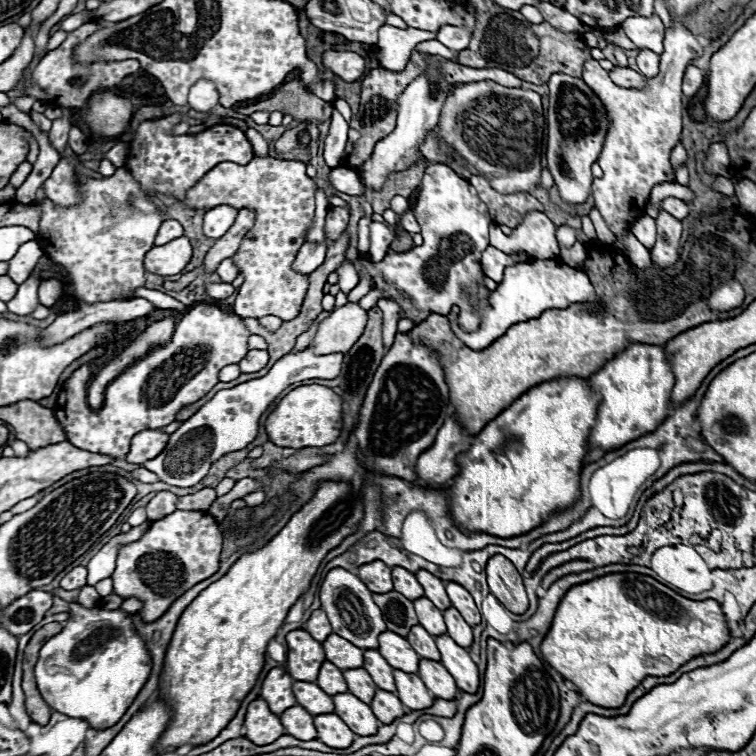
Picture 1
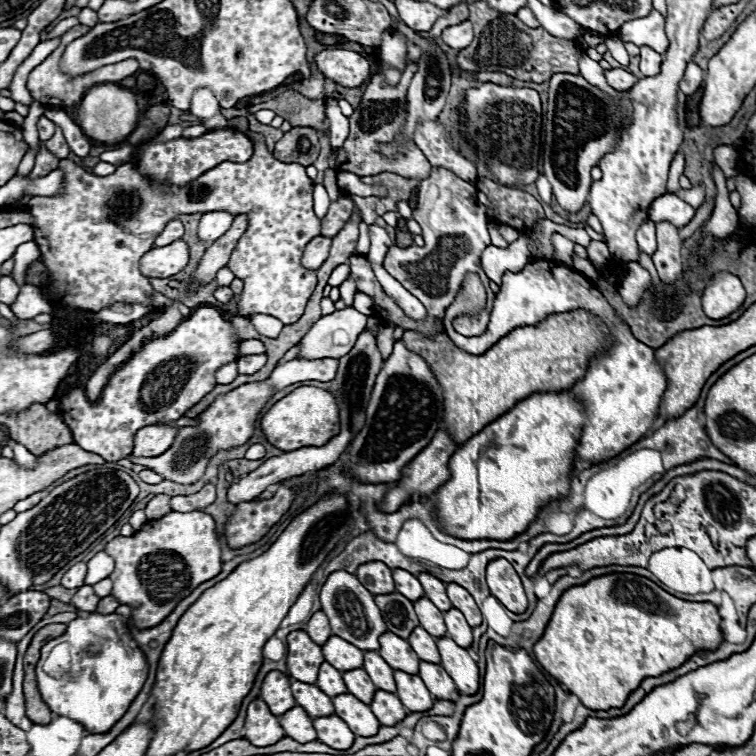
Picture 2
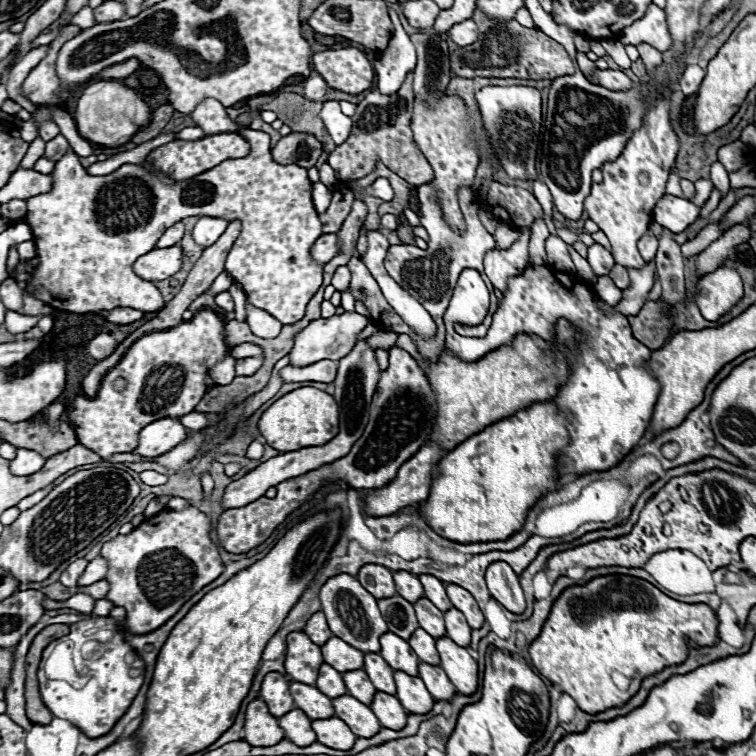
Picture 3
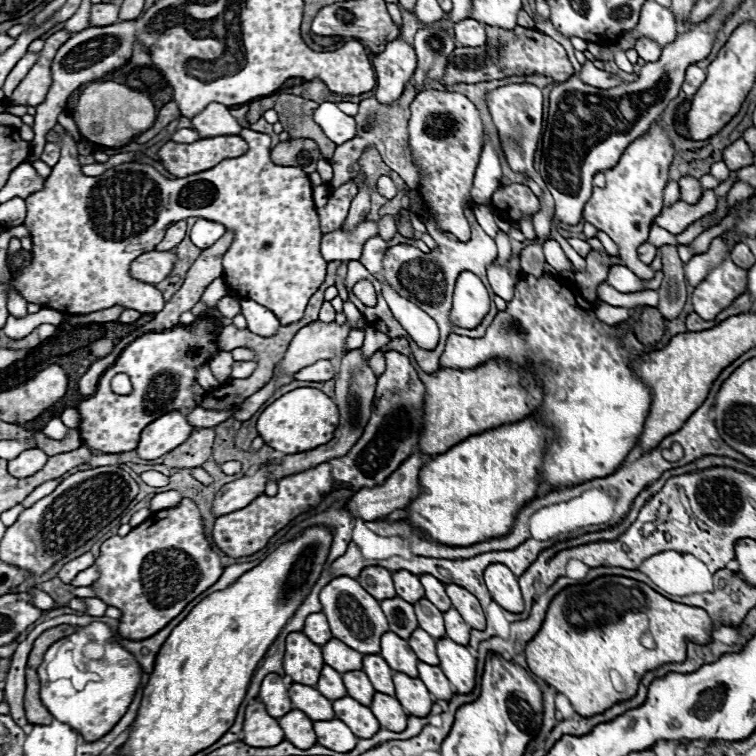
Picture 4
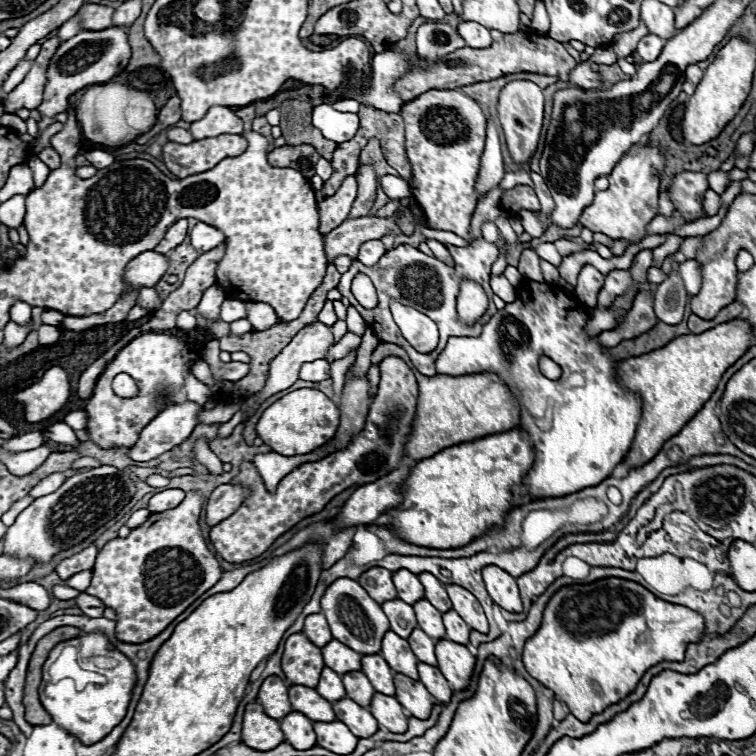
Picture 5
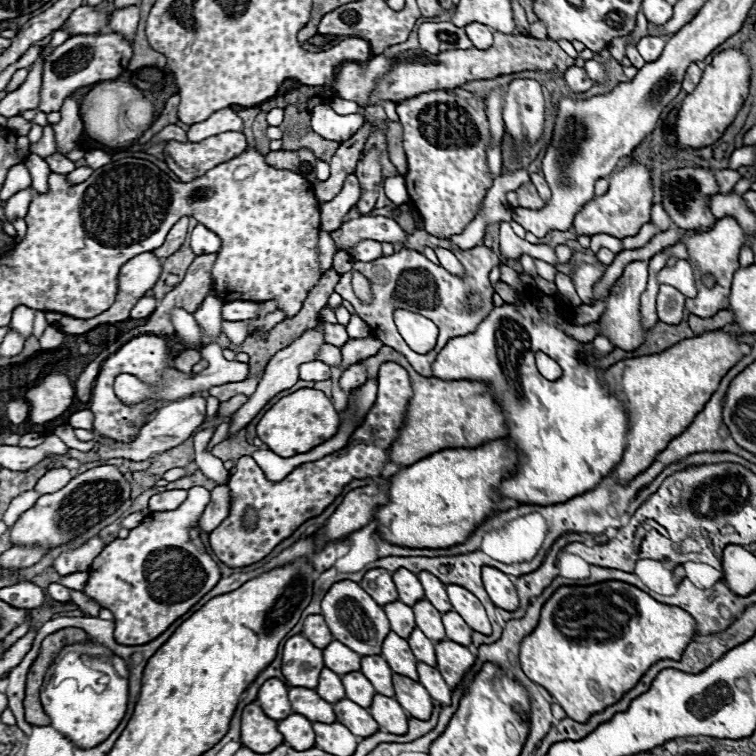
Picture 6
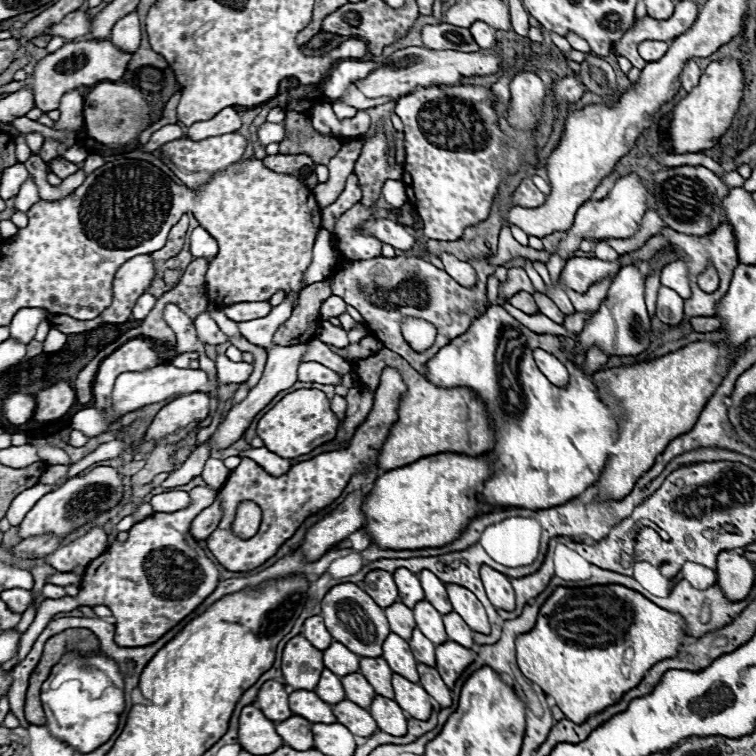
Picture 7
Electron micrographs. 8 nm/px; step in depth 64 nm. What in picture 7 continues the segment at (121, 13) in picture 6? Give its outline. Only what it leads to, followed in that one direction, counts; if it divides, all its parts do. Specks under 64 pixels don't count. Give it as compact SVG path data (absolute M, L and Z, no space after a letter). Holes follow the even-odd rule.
M130 12L122 20L118 20L116 26L112 28L110 40L112 40L112 44L116 48L122 48L122 52L134 54L138 50L138 46L140 46L140 22L138 22L138 14Z

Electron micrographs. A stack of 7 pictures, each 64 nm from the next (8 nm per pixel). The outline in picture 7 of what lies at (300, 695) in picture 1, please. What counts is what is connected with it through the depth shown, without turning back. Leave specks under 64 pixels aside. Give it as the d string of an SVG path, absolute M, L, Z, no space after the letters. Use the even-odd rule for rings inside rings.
M296 690L290 694L290 710L292 714L302 716L310 722L322 720L322 724L334 724L336 720L332 714L332 706L322 702L316 692L308 692L308 690Z

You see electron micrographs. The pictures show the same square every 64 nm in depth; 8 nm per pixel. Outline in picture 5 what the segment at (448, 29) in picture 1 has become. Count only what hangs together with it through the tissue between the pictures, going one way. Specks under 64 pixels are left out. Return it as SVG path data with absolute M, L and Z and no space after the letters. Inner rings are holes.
M462 22L462 24L458 24L458 32L460 32L460 36L466 40L466 44L470 48L488 48L492 44L490 30L484 28L482 24Z

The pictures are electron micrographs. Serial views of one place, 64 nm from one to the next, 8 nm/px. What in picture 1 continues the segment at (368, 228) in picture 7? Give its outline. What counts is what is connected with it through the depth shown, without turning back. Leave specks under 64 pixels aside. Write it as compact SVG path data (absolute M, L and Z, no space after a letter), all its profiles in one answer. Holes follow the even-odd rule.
M306 242L294 260L294 270L300 274L314 272L314 268L322 264L326 250L328 250L328 242Z

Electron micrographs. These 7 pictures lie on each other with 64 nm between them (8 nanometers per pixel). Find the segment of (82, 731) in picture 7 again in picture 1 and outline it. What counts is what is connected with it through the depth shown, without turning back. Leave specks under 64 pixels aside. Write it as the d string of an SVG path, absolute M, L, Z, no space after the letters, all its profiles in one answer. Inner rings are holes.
M76 602L70 604L70 620L66 622L64 630L50 638L42 650L40 658L36 662L36 682L42 698L46 704L66 716L78 716L80 720L90 720L90 728L110 728L114 726L128 706L134 702L142 686L146 684L150 676L150 654L142 642L142 638L132 628L130 614L122 610L104 610L104 608L84 608Z

